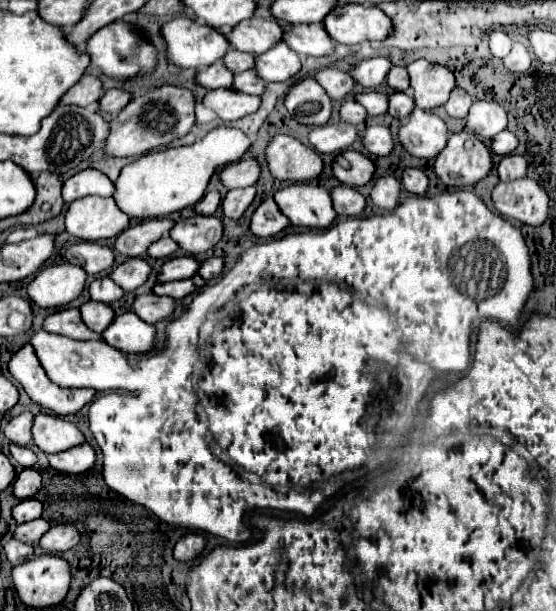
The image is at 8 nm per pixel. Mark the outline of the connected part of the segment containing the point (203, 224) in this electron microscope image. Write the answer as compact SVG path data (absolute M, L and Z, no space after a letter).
M192 216L186 222L176 222L170 230L170 238L184 252L206 252L222 238L222 224L214 216Z

